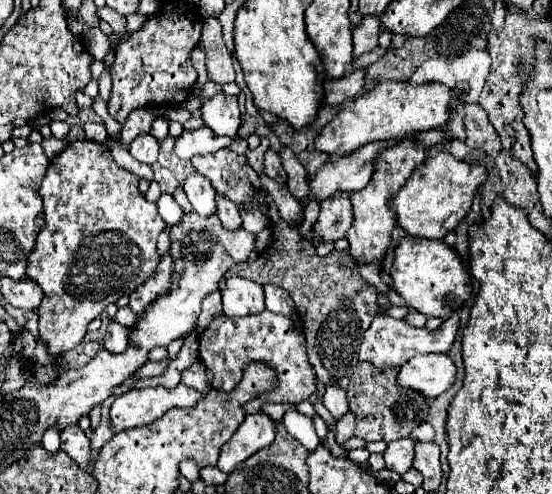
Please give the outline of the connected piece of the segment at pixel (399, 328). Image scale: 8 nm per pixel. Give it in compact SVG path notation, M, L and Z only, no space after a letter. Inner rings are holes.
M378 312L374 322L370 324L370 328L362 336L358 358L360 358L360 362L374 364L380 372L386 372L390 368L400 368L404 362L408 362L416 354L448 352L452 342L454 342L454 338L456 338L458 326L460 326L458 314L452 314L448 320L442 322L442 326L438 330L430 332L426 328L414 328L414 326L408 326L404 320L394 320L394 318L386 316L386 314Z

